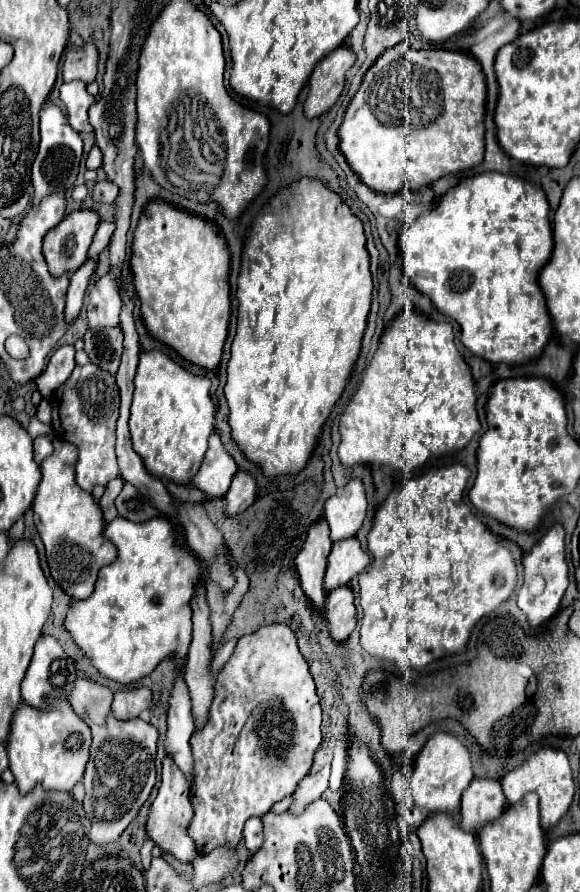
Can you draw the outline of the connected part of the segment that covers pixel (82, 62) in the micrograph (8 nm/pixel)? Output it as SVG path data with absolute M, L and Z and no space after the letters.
M85 43L83 47L69 49L63 63L63 81L95 81L97 75L97 49L93 43Z

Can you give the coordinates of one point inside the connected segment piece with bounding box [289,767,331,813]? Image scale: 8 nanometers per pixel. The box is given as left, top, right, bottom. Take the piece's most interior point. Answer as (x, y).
(312, 787)

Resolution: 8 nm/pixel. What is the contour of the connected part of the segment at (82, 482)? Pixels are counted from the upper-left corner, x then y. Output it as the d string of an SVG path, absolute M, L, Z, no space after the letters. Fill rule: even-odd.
M87 363L83 367L75 367L71 377L51 395L51 407L53 407L53 429L59 437L71 441L79 449L77 459L77 485L85 491L91 491L93 485L107 485L111 479L119 475L119 465L115 457L115 423L119 417L119 387L115 385L115 377L103 369L99 369L93 363Z

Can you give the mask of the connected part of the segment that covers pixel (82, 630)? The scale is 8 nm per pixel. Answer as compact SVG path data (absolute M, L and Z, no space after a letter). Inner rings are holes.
M115 517L105 525L103 533L115 543L117 559L99 571L91 597L71 601L65 629L103 677L119 683L133 683L147 677L167 655L177 655L181 663L185 661L191 641L191 597L199 579L205 579L209 569L195 555L187 553L187 549L175 545L175 529L167 517L153 517L143 523Z

